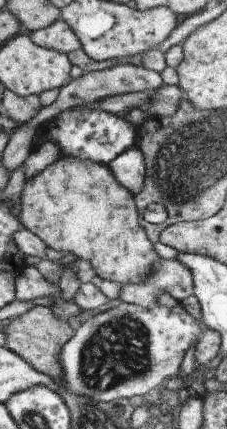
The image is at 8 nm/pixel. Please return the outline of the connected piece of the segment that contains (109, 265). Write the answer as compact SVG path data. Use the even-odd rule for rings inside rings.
M60 157L23 184L19 200L21 211L17 220L22 227L37 236L46 247L64 254L70 252L77 261L86 260L99 278L120 282L122 285L138 282L152 265L159 264L160 258L154 252L153 244L139 225L140 216L131 192L114 178L106 165Z

